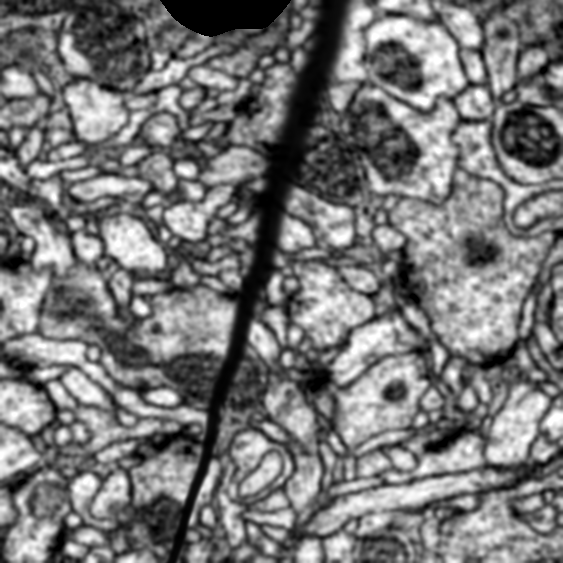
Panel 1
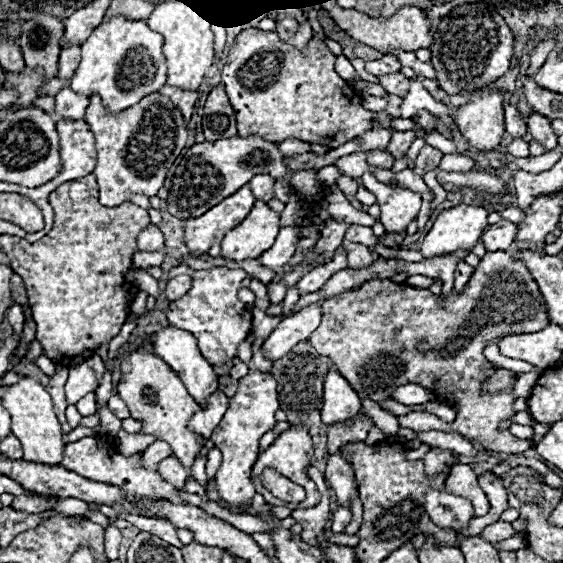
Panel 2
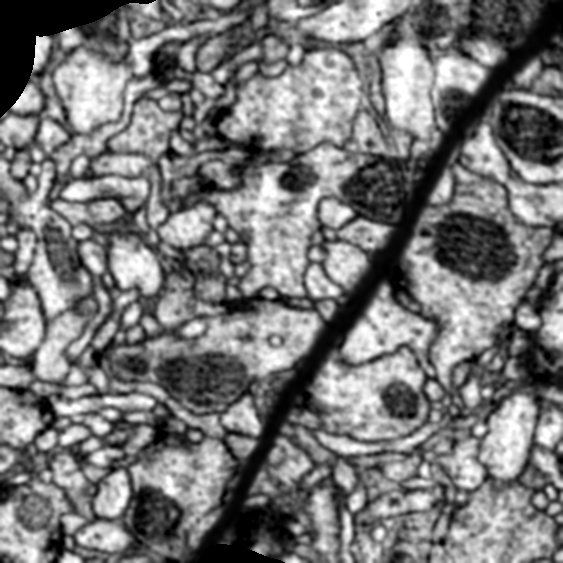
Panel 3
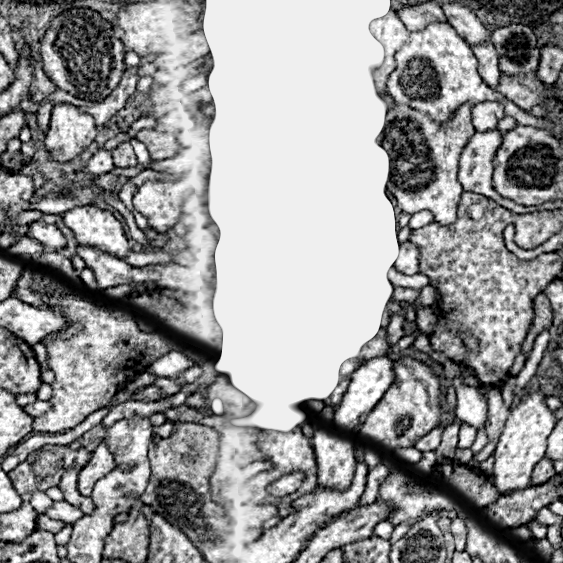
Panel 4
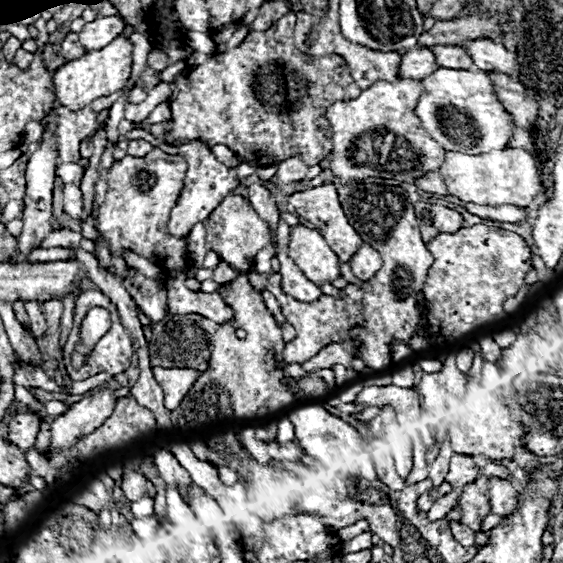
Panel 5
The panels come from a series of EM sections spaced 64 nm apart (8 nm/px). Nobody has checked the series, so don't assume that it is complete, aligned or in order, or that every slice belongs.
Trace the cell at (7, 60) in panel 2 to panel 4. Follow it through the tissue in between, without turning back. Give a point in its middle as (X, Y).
(551, 58)

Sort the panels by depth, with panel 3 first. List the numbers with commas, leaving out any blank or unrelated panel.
3, 5, 1, 2, 4

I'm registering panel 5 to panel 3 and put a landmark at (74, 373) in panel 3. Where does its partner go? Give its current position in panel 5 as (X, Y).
(209, 496)

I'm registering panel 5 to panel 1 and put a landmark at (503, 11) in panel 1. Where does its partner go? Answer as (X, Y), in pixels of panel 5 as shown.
(511, 22)

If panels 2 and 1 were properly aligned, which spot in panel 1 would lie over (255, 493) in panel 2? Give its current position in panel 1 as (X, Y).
(283, 485)

